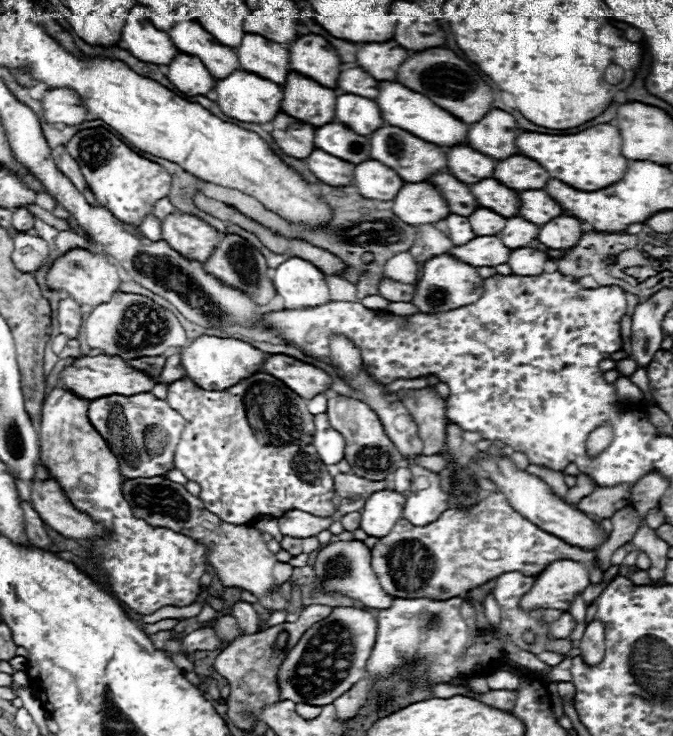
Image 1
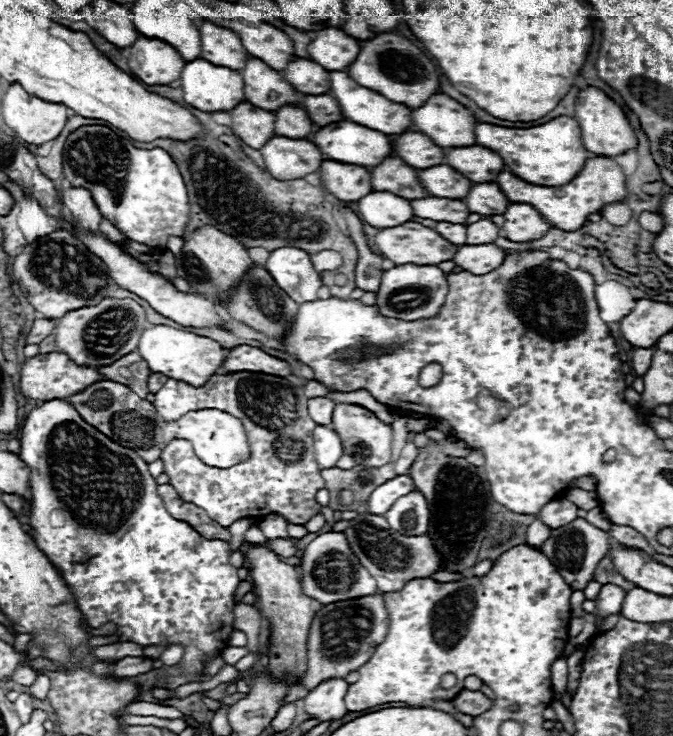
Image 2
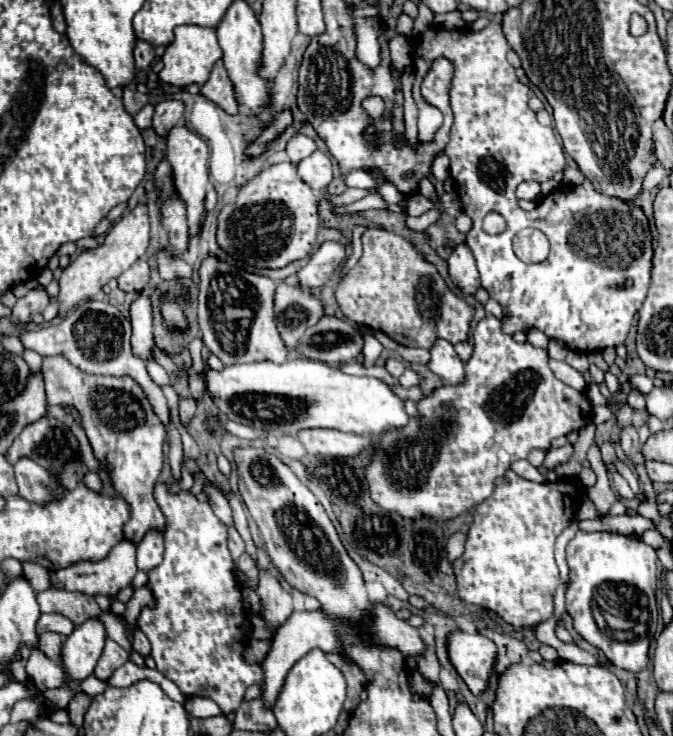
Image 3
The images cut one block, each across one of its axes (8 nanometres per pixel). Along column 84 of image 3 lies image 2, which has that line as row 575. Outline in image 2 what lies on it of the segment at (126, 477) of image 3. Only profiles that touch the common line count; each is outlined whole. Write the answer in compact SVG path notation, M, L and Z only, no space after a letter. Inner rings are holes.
M358 516L350 522L344 534L346 540L350 540L350 548L354 548L358 560L362 560L362 566L376 578L378 592L398 592L404 588L406 582L414 578L430 578L442 568L442 558L428 534L404 536L392 530L384 516Z

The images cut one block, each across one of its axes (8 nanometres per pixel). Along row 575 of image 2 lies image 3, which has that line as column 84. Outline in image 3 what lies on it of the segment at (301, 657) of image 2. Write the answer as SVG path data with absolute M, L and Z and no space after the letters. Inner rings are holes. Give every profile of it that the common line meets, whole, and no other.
M140 204L140 206L132 208L128 214L124 214L120 218L120 222L112 224L112 228L106 232L100 246L80 252L70 262L70 266L64 268L62 278L60 278L60 296L58 296L60 312L58 312L58 316L64 316L66 310L76 306L78 302L98 294L98 288L106 286L110 280L116 280L120 276L120 272L128 270L136 260L140 260L146 254L148 240L150 240L148 208L146 208L146 204Z

